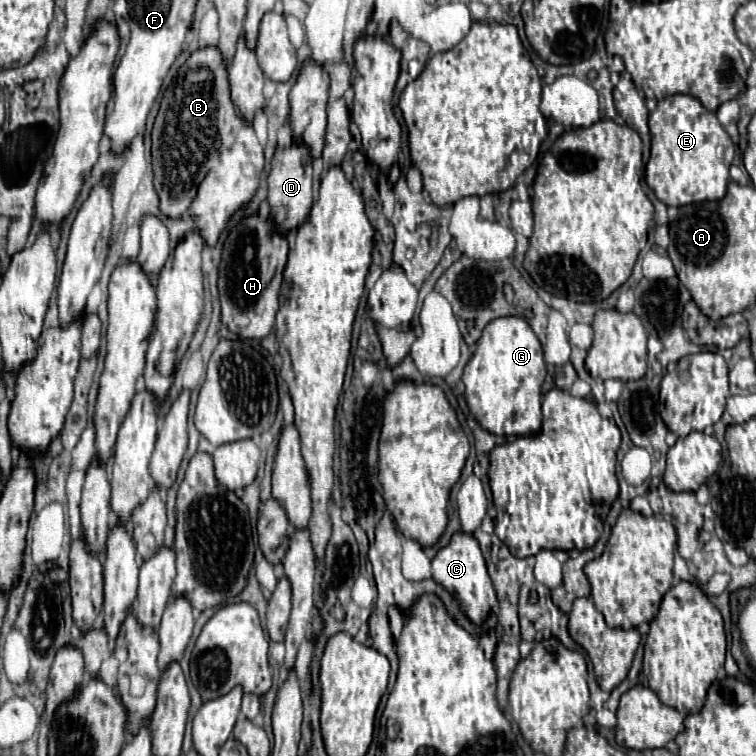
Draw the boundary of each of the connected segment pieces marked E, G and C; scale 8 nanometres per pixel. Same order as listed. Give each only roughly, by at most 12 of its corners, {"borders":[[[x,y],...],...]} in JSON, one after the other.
{"borders":[[[690,95],[650,113],[646,183],[668,207],[726,195],[735,146]],[[522,317],[486,325],[462,381],[494,435],[540,429],[542,345]],[[454,533],[432,577],[482,625],[496,605],[480,545]]]}

